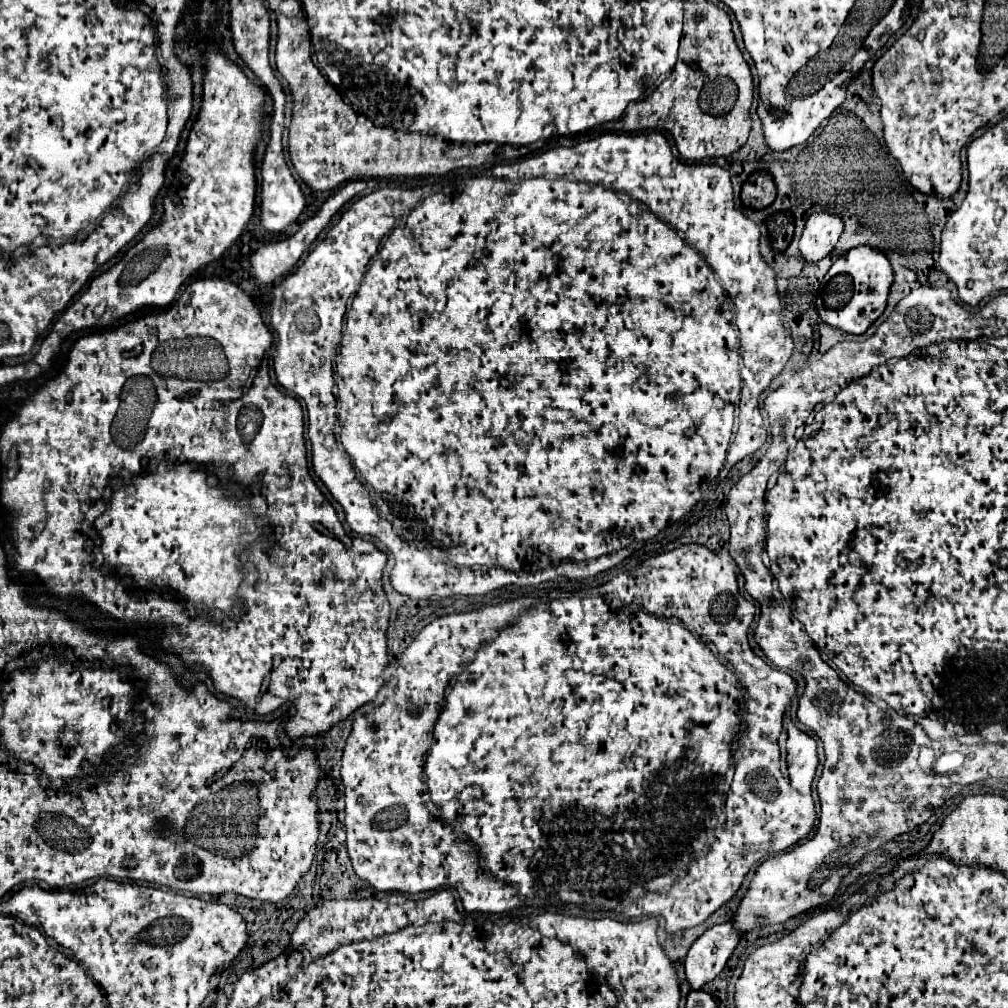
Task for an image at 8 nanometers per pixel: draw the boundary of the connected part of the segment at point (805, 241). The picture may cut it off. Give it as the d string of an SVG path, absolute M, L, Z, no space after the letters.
M815 212L809 216L799 250L807 262L817 262L825 258L837 244L843 232L843 220L829 212Z

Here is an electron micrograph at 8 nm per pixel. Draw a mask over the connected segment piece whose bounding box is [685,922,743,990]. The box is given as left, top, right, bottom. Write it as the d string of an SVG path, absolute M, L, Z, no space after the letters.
M725 922L705 930L695 940L685 958L685 974L693 990L711 982L725 968L741 936L741 930L735 930L731 922Z

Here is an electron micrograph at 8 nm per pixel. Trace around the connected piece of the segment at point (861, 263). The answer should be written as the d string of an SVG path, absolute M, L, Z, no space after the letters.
M857 246L837 258L819 288L815 306L823 322L849 334L863 334L885 310L893 284L893 268L887 256L873 246Z

